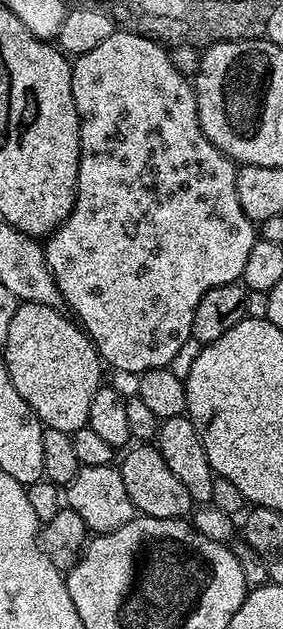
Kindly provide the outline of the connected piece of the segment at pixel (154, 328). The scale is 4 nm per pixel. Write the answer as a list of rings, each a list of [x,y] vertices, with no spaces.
[[[117,31],[104,40],[94,51],[72,61],[72,90],[74,103],[80,116],[80,162],[76,180],[76,202],[72,214],[54,230],[43,242],[46,263],[58,283],[58,291],[64,297],[64,305],[72,308],[75,320],[79,322],[105,366],[113,365],[120,373],[139,375],[151,369],[169,368],[174,354],[182,348],[182,343],[192,337],[194,311],[198,299],[214,287],[237,284],[243,278],[246,258],[250,247],[258,240],[257,226],[242,211],[238,203],[238,183],[236,182],[236,162],[218,151],[202,131],[196,110],[196,91],[193,82],[178,71],[172,62],[172,54],[158,41],[152,41],[142,34]]]

